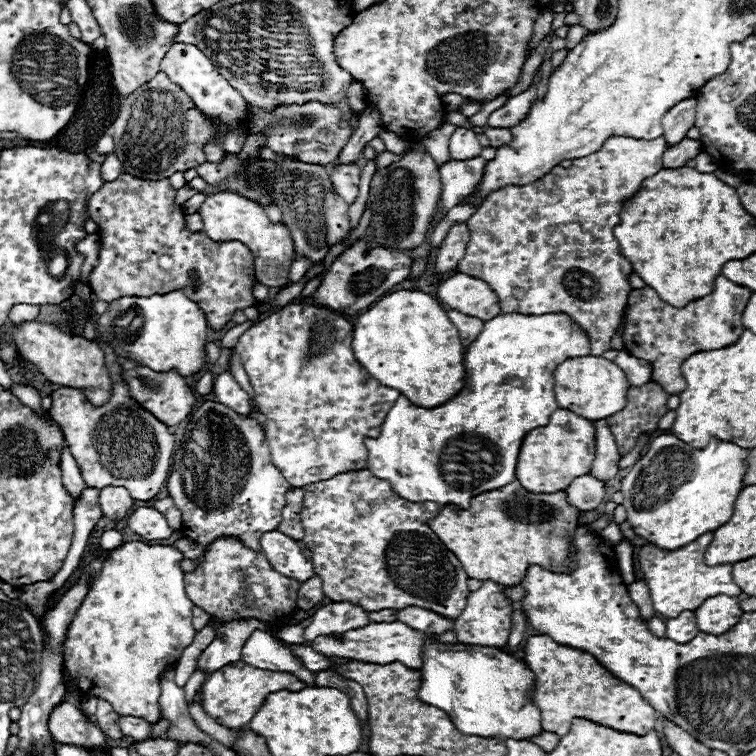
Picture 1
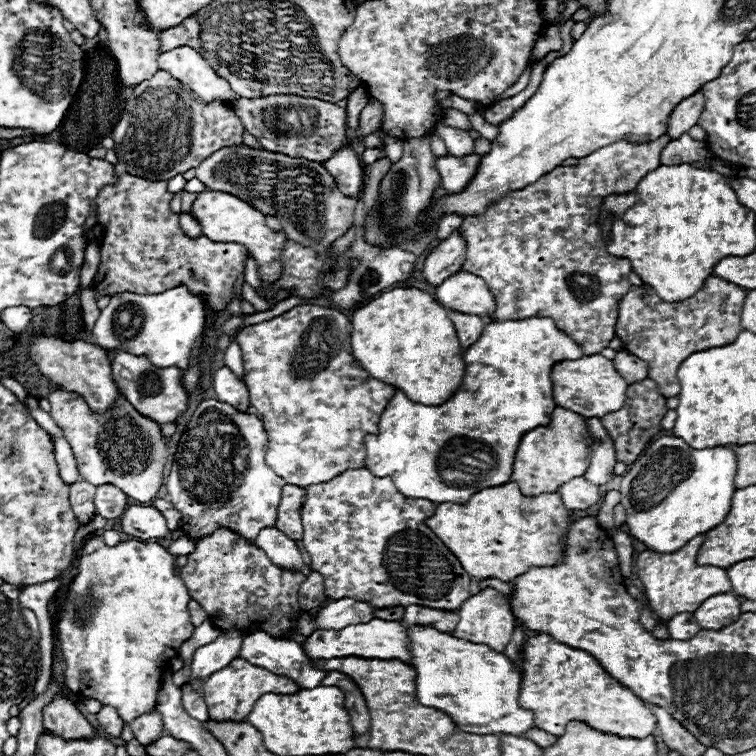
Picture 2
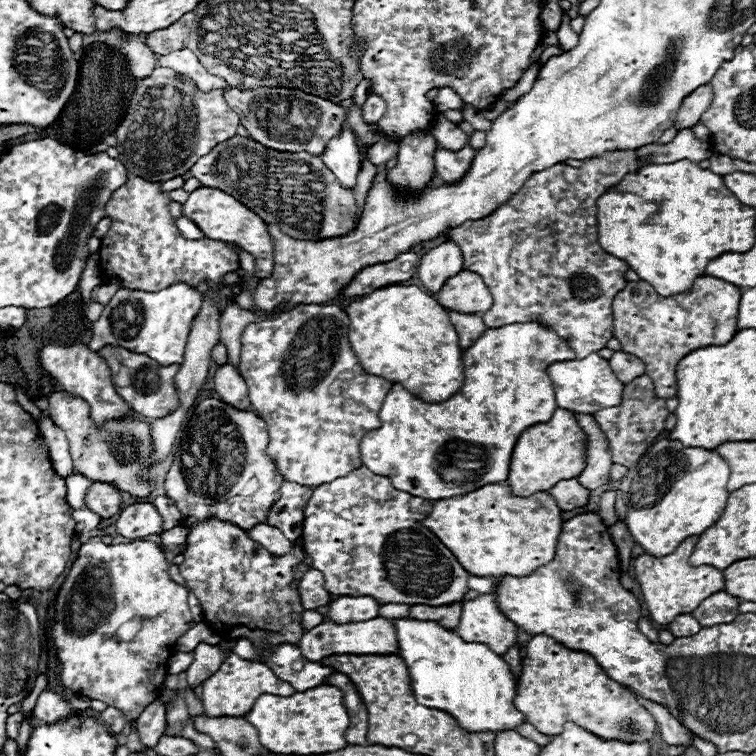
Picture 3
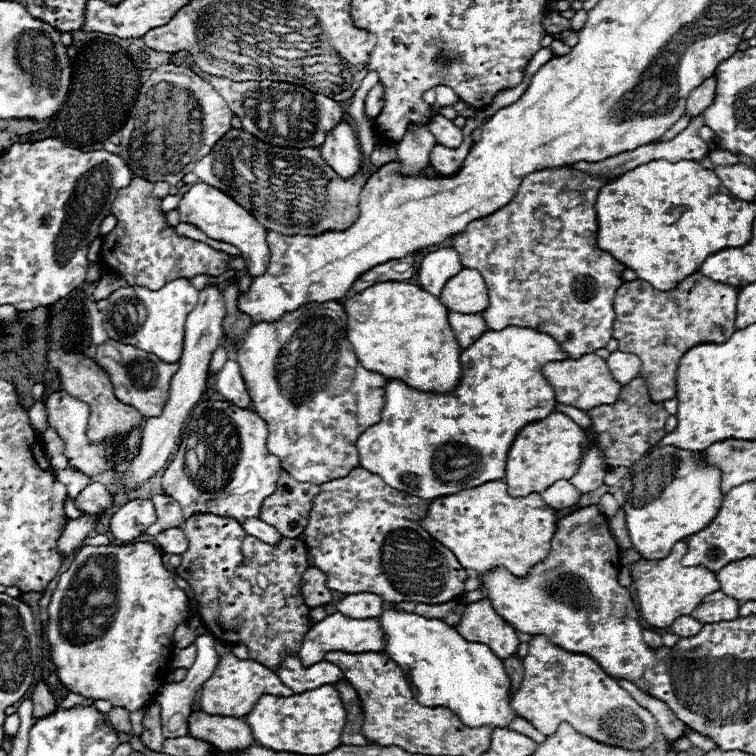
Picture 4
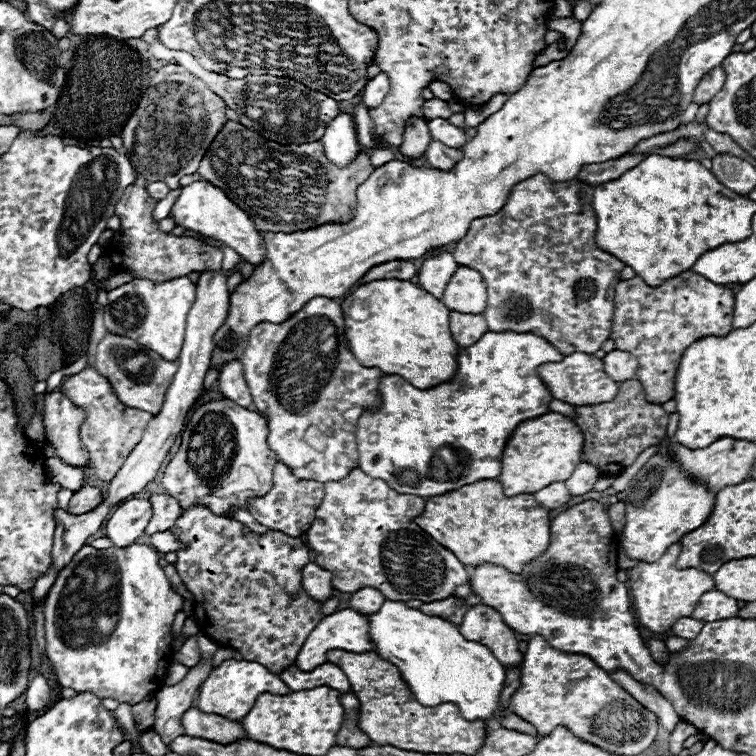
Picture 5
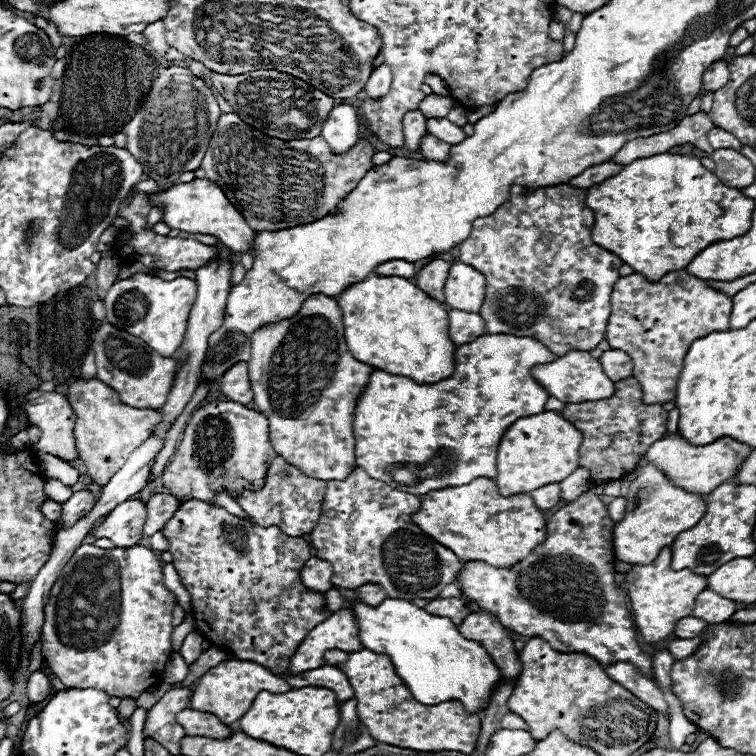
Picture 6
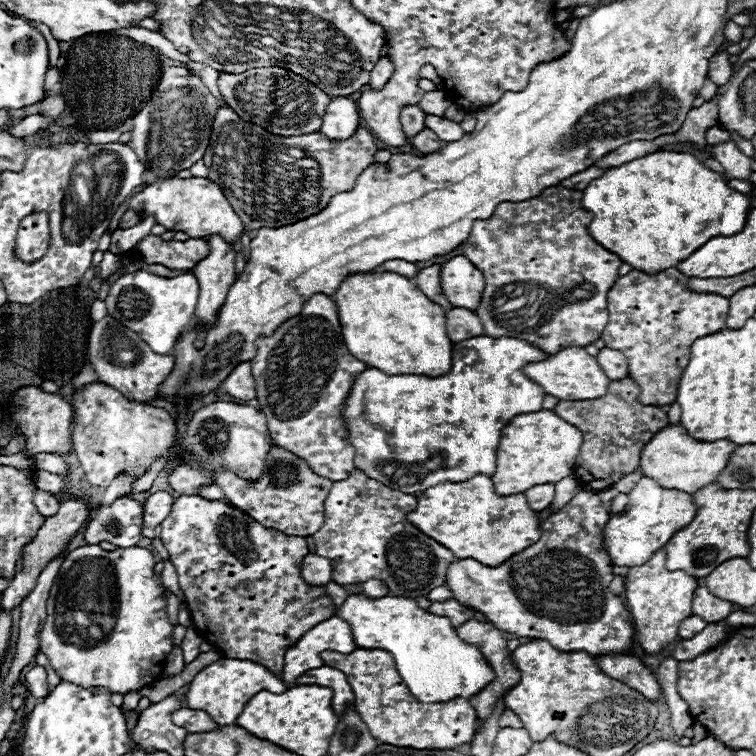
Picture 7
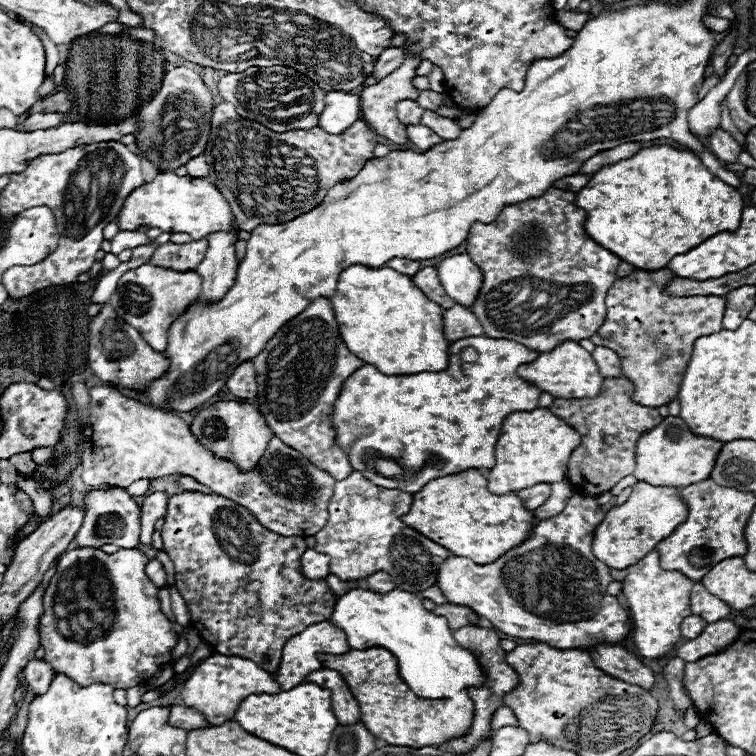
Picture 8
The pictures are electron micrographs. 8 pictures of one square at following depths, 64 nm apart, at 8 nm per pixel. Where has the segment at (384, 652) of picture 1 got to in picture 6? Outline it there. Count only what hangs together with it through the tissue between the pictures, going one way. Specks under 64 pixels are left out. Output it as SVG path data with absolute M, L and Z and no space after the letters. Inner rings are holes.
M344 608L334 612L330 618L320 622L298 646L296 654L290 660L292 672L306 672L312 668L320 668L326 664L326 650L342 650L342 652L360 652L364 644L360 640L358 620L354 618L352 608Z

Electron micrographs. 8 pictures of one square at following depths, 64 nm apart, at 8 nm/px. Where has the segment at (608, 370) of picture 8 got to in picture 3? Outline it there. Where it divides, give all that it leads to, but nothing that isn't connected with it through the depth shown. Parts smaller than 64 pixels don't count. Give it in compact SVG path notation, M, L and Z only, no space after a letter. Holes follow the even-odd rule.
M622 350L614 352L614 356L608 362L612 364L612 370L616 372L616 376L624 380L624 384L630 384L632 380L644 374L644 362L628 352L622 352Z

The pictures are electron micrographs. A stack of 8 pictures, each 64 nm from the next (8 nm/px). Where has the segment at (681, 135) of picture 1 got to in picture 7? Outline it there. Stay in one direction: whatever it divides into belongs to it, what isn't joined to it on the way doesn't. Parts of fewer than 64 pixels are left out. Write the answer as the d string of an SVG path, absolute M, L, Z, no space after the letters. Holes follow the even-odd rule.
M726 50L718 52L712 60L710 60L710 66L708 66L708 78L716 84L716 86L722 86L728 82L732 74L732 62L730 62L730 54Z

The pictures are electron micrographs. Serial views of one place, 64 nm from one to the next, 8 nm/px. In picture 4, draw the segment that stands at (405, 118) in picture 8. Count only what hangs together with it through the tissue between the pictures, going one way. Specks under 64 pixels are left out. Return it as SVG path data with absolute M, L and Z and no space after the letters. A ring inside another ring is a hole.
M426 126L408 128L404 138L396 146L400 174L404 176L424 174L424 170L430 168L430 152L434 146L436 146L436 140Z

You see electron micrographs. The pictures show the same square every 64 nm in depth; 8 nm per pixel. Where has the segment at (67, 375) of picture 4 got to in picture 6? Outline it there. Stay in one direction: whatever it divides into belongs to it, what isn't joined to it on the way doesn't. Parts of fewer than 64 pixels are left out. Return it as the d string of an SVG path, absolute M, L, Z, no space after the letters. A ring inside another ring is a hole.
M76 378L68 386L68 400L78 414L74 436L80 460L84 462L88 476L98 484L108 484L108 480L124 466L130 452L134 452L160 422L160 412L140 410L120 402L118 392L112 390L98 378Z

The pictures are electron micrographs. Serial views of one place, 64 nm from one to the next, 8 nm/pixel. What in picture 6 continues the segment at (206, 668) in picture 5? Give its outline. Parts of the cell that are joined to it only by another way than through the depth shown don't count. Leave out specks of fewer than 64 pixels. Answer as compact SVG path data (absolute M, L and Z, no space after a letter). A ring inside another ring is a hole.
M192 686L170 688L148 712L144 734L152 736L154 740L160 740L160 744L168 748L170 754L180 754L178 742L180 738L186 736L186 732L176 722L176 714L190 706L190 698L192 698Z

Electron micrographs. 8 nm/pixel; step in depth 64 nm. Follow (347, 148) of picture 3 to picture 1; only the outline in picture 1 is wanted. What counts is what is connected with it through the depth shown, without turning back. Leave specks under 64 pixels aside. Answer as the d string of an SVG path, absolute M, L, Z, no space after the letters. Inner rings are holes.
M350 164L350 166L340 166L340 168L332 168L330 178L332 178L332 186L334 192L344 198L348 204L354 204L356 196L358 196L358 184L360 184L360 166Z

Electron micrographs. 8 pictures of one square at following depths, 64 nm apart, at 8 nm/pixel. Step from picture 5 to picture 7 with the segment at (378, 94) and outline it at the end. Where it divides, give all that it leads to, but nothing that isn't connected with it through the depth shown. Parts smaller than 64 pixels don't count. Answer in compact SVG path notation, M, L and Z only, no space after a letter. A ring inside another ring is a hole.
M386 56L380 58L374 66L374 70L372 70L372 76L370 76L370 82L368 82L370 88L372 90L382 90L386 86L386 82L390 80L392 72L394 72L394 64Z

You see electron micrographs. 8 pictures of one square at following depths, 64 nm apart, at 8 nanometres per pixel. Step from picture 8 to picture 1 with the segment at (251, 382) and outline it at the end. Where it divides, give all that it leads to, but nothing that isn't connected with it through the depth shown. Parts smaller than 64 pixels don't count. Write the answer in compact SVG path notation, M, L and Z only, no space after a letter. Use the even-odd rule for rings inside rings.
M222 372L220 376L216 376L214 394L216 394L216 402L232 408L234 412L238 412L242 416L248 416L248 412L250 412L248 394L238 386L238 382L234 380L234 376L230 372Z

